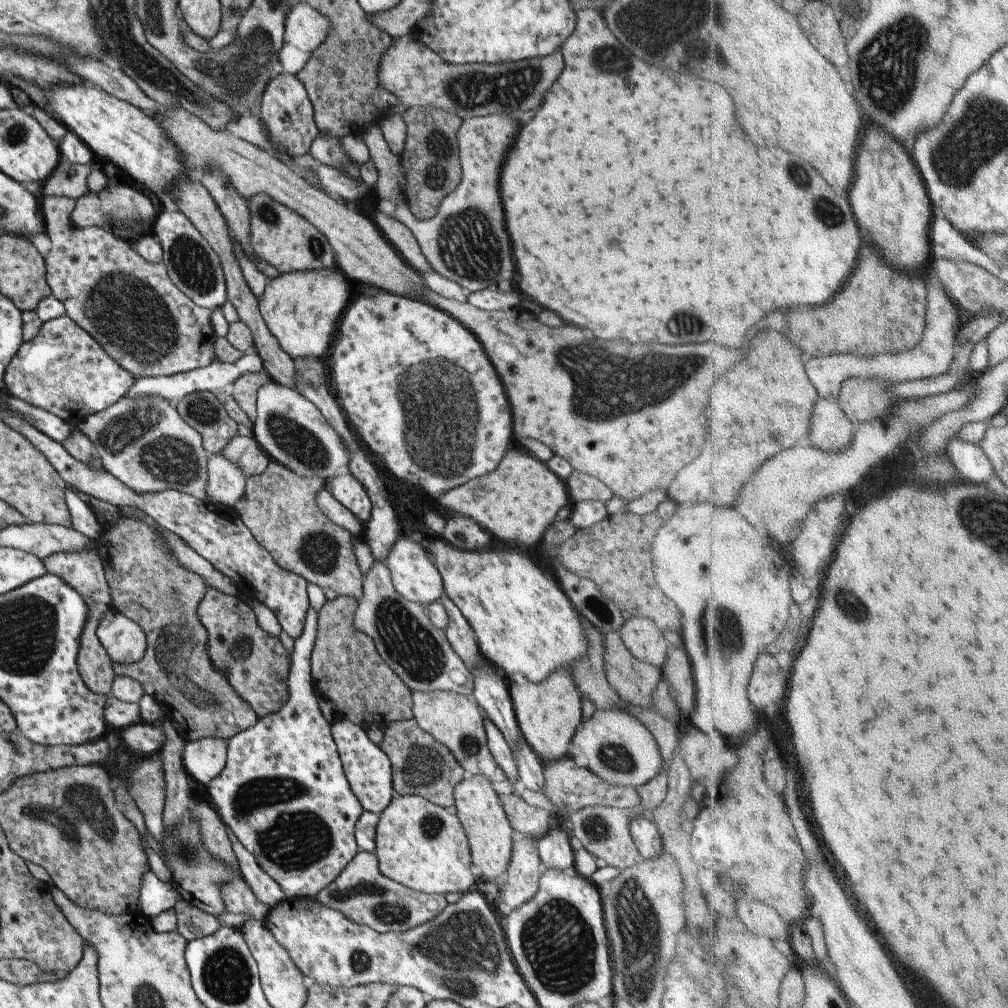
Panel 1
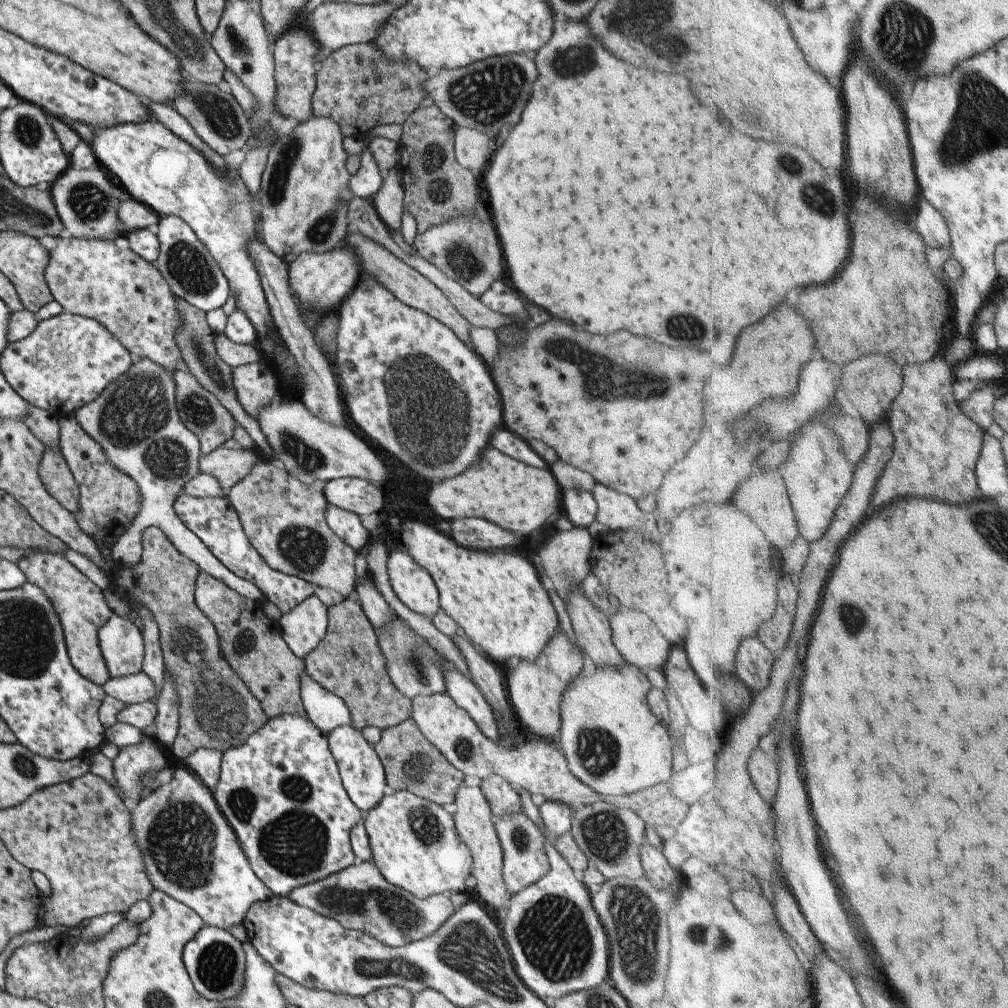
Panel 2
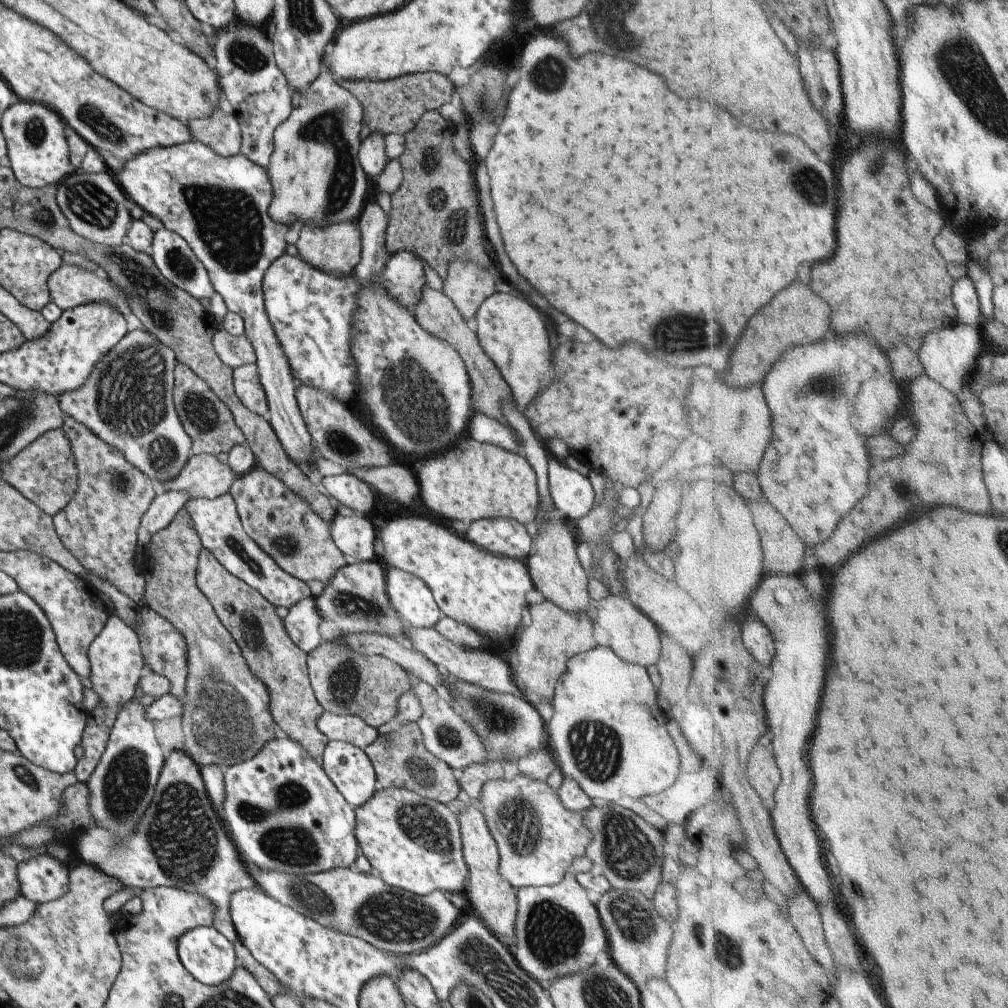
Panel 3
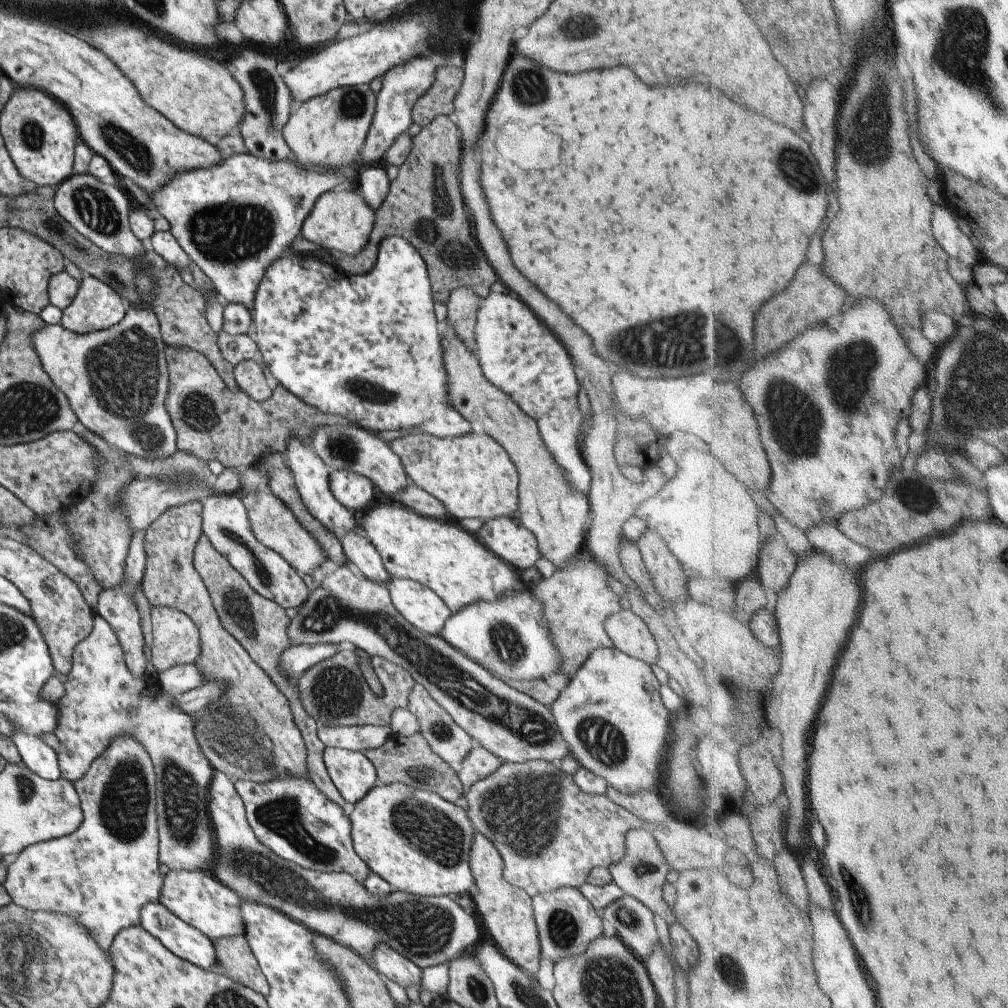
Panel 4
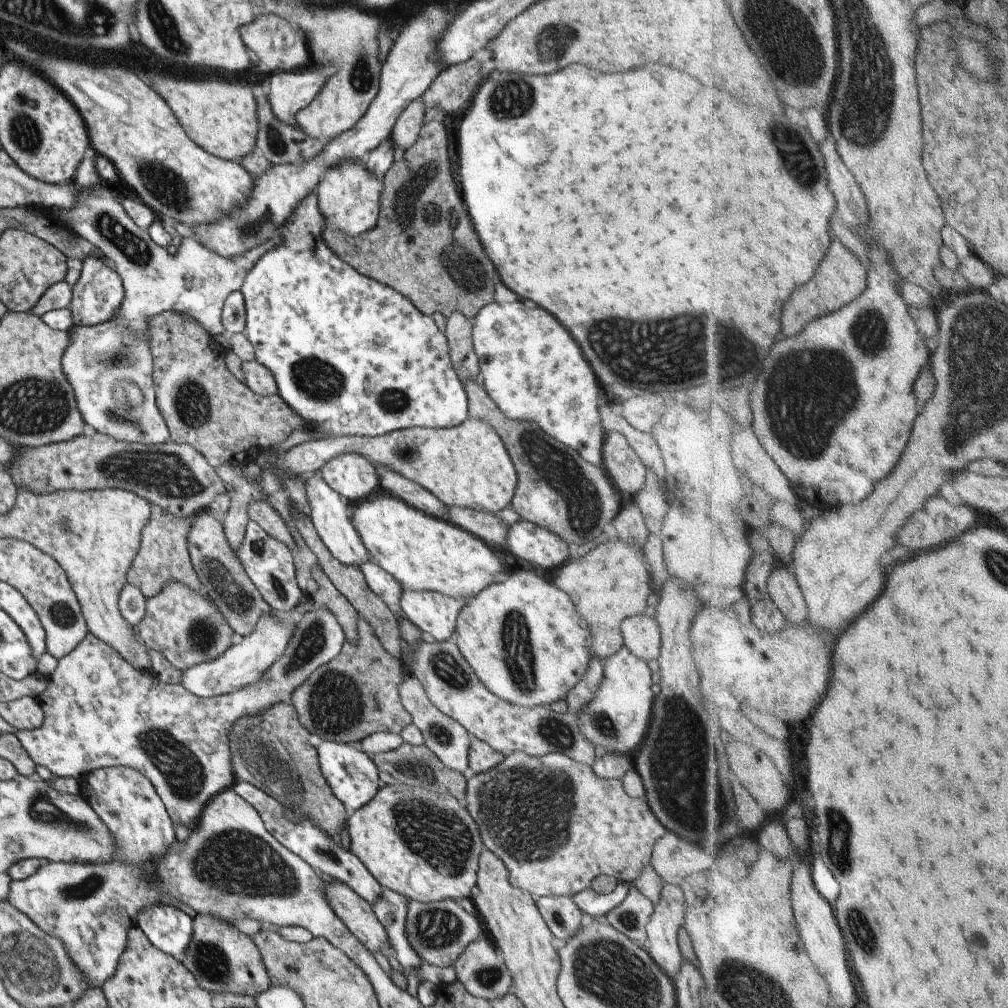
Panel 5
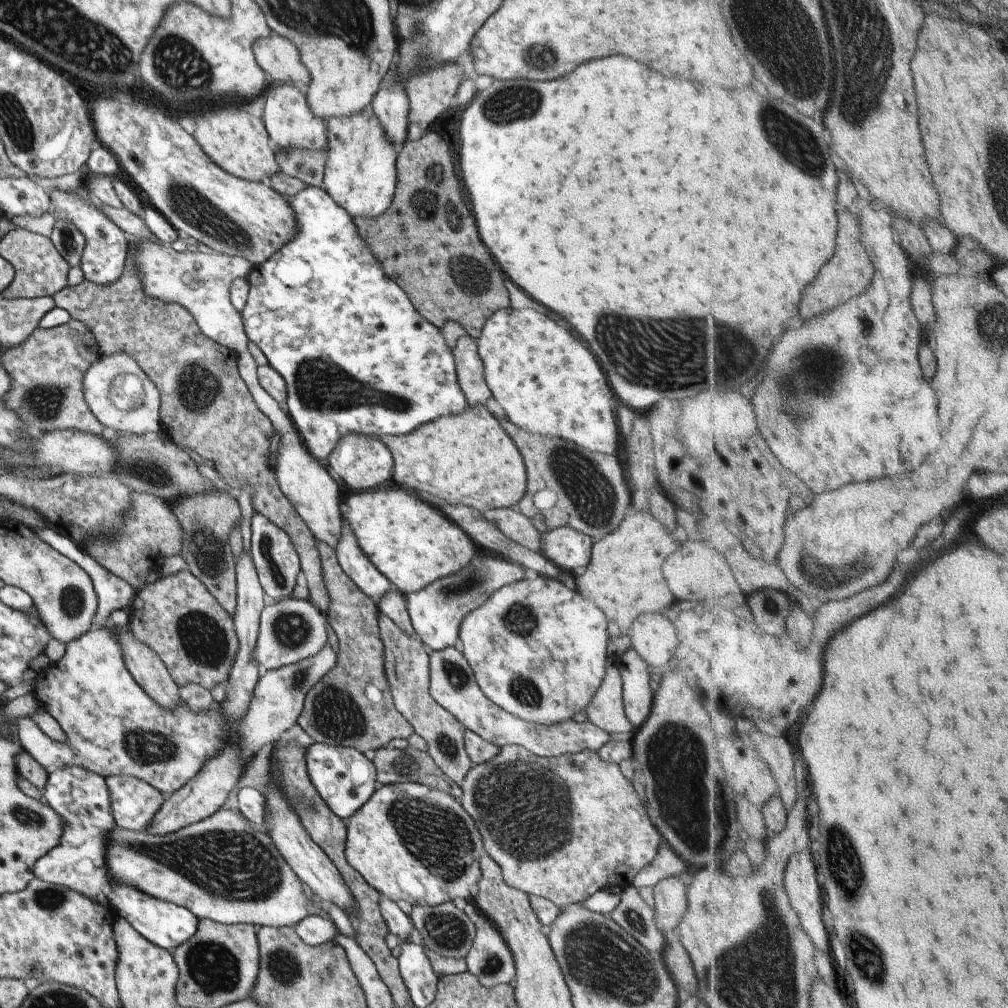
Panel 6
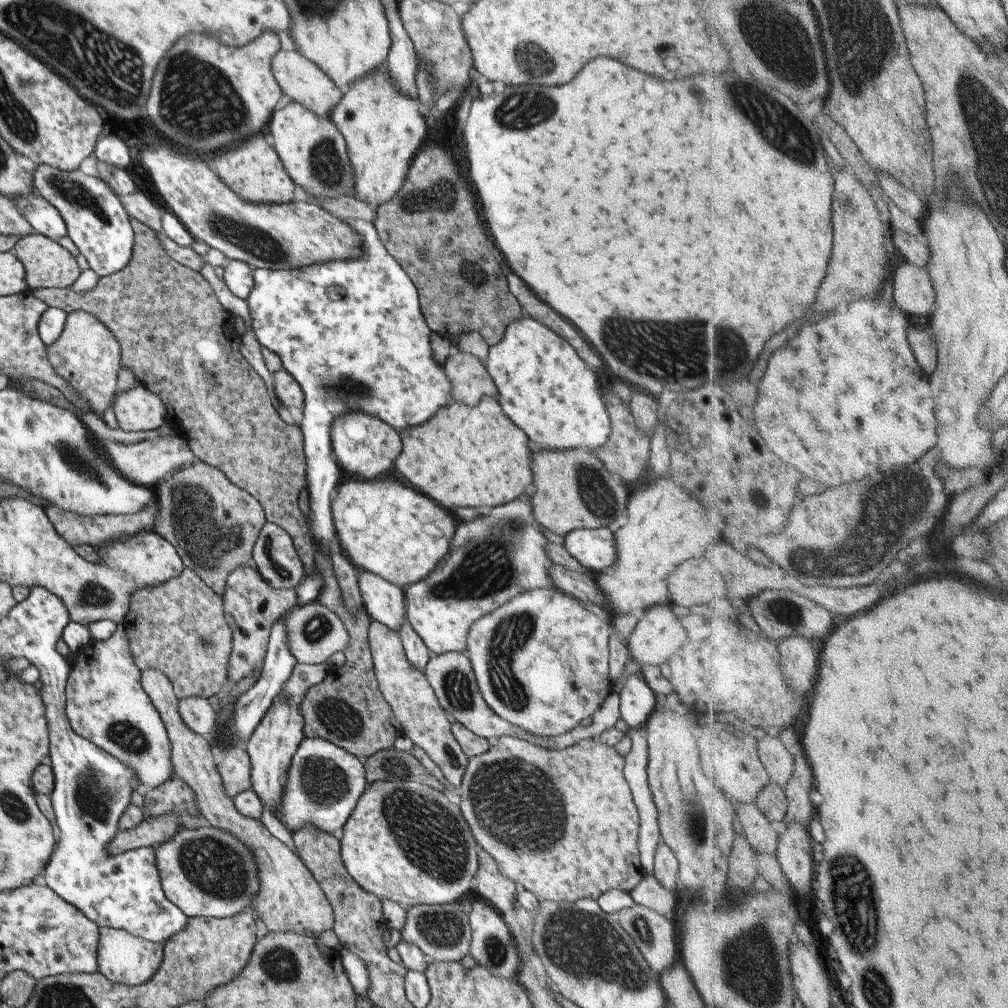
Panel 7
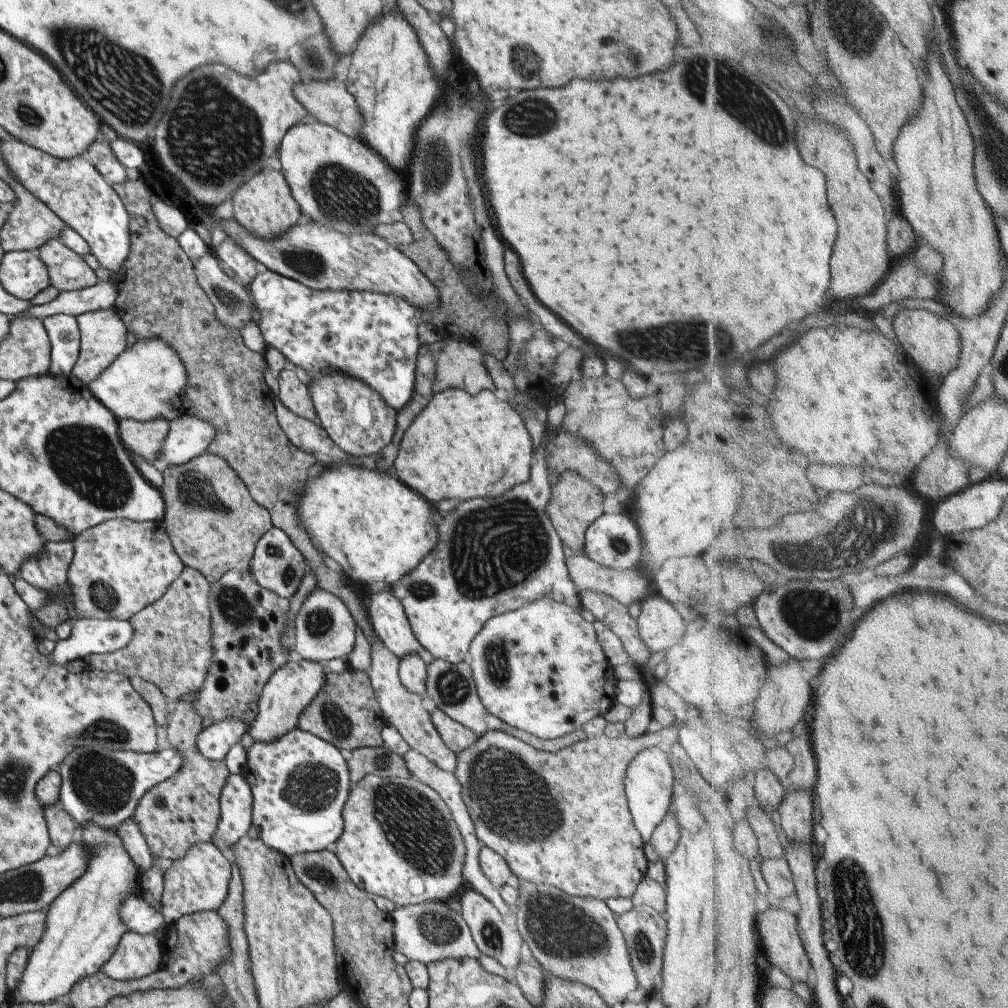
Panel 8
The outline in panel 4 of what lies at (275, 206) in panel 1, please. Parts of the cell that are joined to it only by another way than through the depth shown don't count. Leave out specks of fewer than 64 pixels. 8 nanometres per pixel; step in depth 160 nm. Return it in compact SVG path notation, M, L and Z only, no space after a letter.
M368 84L335 88L321 94L321 96L313 96L309 100L295 105L293 110L289 112L285 126L281 128L281 136L283 136L289 152L291 152L290 161L301 166L301 168L323 166L323 168L331 168L331 170L337 170L337 172L349 170L355 164L355 156L359 155L375 106L376 94L369 88Z

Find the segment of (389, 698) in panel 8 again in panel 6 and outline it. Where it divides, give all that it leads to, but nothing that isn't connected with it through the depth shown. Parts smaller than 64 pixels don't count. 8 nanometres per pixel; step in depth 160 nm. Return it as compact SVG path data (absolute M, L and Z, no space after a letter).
M378 613L378 633L384 658L384 675L393 706L426 744L426 752L437 768L456 785L463 782L472 762L463 746L463 726L432 699L428 691L429 651L417 636L407 636L387 615Z

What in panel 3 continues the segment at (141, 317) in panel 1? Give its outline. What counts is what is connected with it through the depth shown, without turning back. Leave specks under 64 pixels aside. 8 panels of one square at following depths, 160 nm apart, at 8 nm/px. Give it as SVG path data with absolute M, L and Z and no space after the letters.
M62 262L57 270L54 270L46 280L46 285L53 301L62 311L82 305L91 301L103 301L109 303L116 311L122 314L122 309L126 306L124 295L108 279L100 280L93 272L85 271L81 268L68 265Z

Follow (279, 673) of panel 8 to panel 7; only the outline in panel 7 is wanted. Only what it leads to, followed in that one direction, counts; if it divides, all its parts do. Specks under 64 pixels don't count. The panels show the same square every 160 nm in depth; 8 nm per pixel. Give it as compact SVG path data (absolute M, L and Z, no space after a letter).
M276 698L265 716L259 720L249 739L243 744L250 763L250 789L261 804L268 807L270 814L279 820L279 800L287 780L287 770L303 737L303 718L299 714L299 702L287 698Z

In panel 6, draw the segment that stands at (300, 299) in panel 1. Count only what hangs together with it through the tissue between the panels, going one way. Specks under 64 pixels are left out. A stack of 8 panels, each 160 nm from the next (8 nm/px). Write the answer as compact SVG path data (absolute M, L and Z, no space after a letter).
M360 112L344 117L329 117L325 120L327 152L324 160L322 188L351 218L374 217L383 214L390 205L396 185L396 144L388 137L383 125L375 115L363 116Z

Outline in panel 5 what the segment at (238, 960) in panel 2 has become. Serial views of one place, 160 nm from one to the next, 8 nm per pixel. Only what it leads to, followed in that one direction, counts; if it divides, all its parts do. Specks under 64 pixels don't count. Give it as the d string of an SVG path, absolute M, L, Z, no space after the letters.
M153 904L137 916L136 927L160 952L183 962L183 952L191 942L192 915L171 904Z

